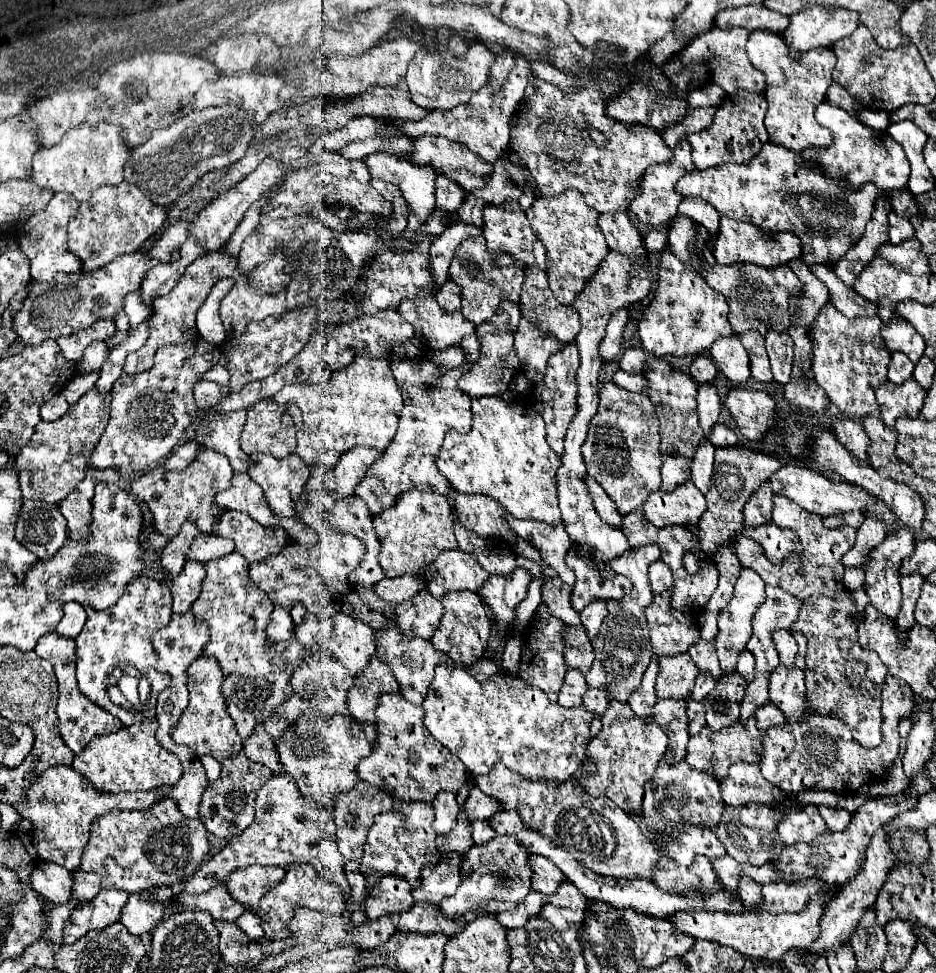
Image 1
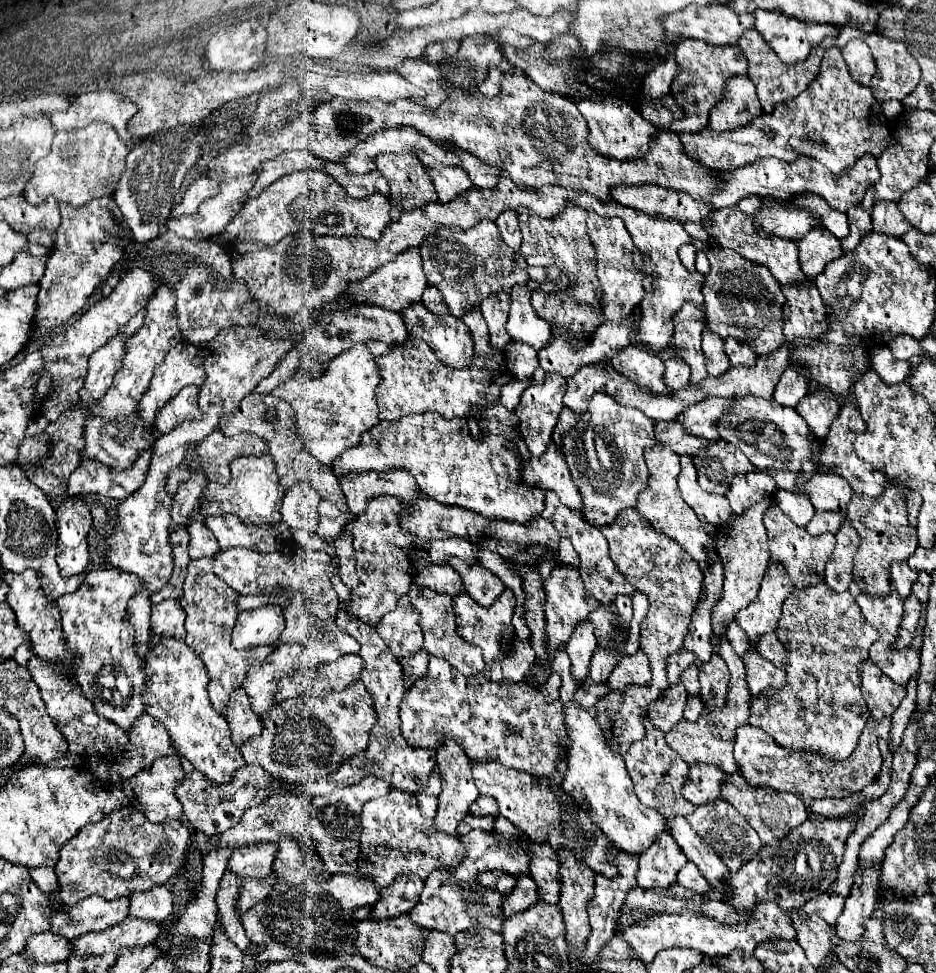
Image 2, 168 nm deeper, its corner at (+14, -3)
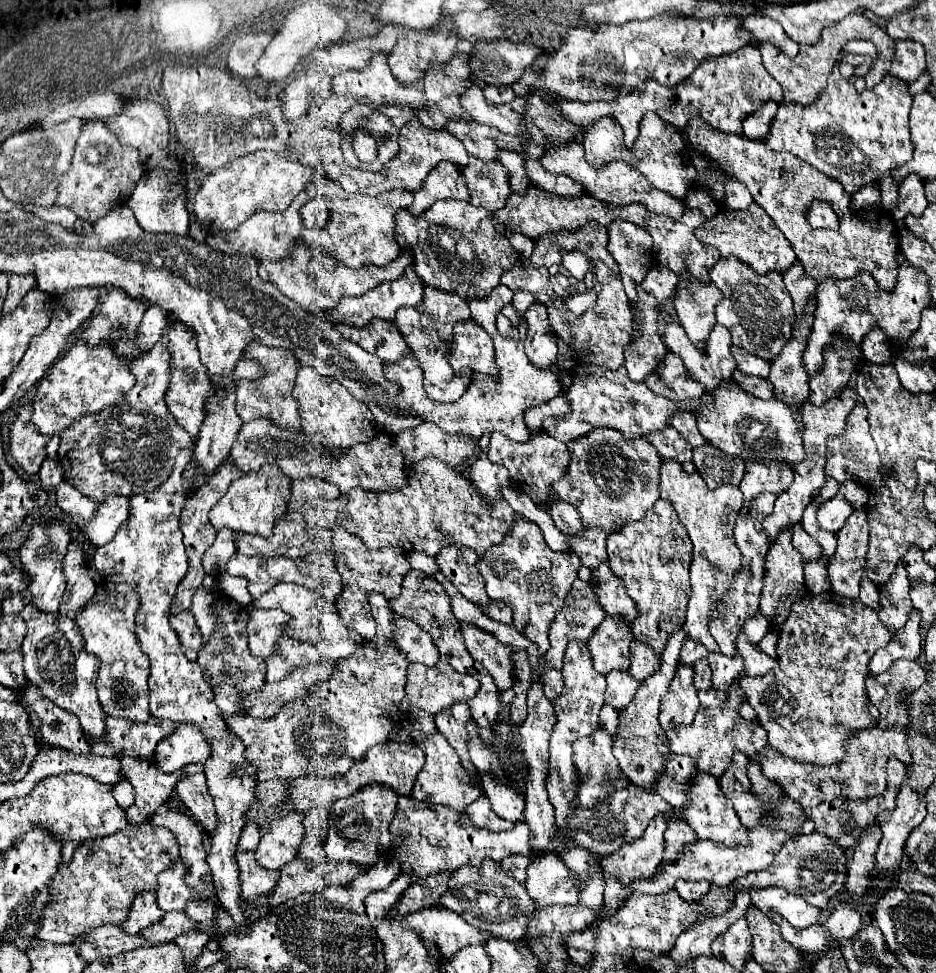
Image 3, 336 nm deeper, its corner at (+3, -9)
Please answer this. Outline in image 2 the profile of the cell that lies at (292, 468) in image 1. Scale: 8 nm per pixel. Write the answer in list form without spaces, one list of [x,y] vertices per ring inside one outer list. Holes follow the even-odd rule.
[[[269,454],[263,456],[241,456],[229,464],[231,480],[227,484],[209,482],[205,486],[205,496],[197,514],[201,516],[219,516],[219,514],[235,514],[245,524],[261,526],[275,524],[281,520],[279,506],[285,498],[285,488],[279,484],[279,476],[275,472],[275,462]]]

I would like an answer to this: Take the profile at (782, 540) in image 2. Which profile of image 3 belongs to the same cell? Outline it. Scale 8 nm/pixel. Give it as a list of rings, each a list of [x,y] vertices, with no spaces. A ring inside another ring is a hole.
[[[794,524],[792,526],[792,544],[802,554],[804,562],[812,562],[812,560],[824,558],[822,546],[808,532],[804,532],[802,524]]]

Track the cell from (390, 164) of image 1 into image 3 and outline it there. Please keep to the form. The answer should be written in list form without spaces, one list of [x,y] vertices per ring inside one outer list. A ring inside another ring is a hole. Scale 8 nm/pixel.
[[[440,162],[424,180],[422,188],[414,194],[416,210],[426,210],[436,200],[468,200],[468,188],[452,162]]]

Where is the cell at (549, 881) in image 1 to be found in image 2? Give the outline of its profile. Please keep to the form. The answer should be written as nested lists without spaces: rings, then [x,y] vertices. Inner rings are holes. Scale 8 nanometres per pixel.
[[[473,830],[461,838],[467,846],[467,856],[449,872],[459,880],[475,880],[483,870],[503,870],[513,876],[529,872],[527,854],[509,840],[497,840],[491,832]]]

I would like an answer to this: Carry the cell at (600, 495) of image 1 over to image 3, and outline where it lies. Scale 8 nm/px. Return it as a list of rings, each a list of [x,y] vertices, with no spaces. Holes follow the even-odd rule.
[[[494,432],[490,438],[490,450],[488,458],[492,462],[504,464],[510,470],[510,478],[518,490],[524,490],[532,498],[532,502],[540,508],[544,508],[552,498],[552,484],[558,482],[570,466],[570,452],[568,446],[548,434],[538,434],[536,438],[530,438],[526,442],[512,442],[504,434]]]

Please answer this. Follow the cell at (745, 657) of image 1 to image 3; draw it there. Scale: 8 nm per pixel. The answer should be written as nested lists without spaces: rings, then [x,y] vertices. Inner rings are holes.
[[[756,614],[756,616],[748,618],[748,622],[744,624],[744,630],[742,630],[742,632],[746,634],[748,642],[758,644],[758,642],[768,634],[768,630],[770,630],[768,622],[764,622],[764,618],[760,618],[760,614]]]

